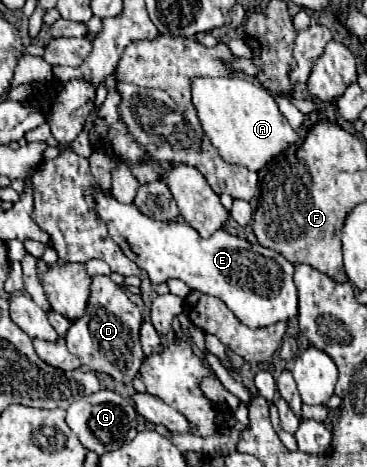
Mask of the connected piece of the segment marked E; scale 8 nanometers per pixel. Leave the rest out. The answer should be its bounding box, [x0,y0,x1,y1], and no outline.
[93,184,297,326]

